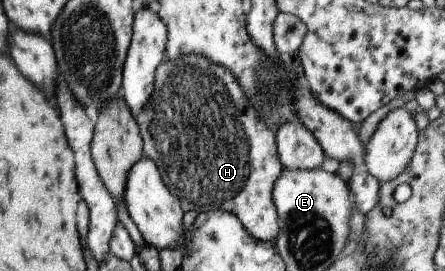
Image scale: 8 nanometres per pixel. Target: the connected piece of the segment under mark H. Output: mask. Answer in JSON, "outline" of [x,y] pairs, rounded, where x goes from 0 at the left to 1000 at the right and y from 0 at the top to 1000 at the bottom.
{"outline":[[[436,196],[398,207],[391,225],[371,218],[360,232],[355,255],[351,255],[342,351],[333,380],[324,387],[319,410],[312,410],[308,424],[303,424],[303,443],[315,465],[317,502],[321,506],[321,572],[351,598],[369,675],[378,686],[378,697],[404,734],[409,779],[440,775],[454,786],[472,779],[474,771],[494,771],[499,779],[512,779],[512,786],[526,786],[526,793],[539,808],[544,830],[548,830],[548,845],[557,852],[566,875],[584,882],[584,889],[598,889],[598,897],[618,897],[629,834],[625,782],[620,779],[620,764],[616,764],[616,738],[611,734],[611,705],[620,661],[634,646],[636,609],[627,583],[618,494],[602,476],[602,461],[593,454],[593,439],[584,439],[584,424],[575,417],[575,402],[566,395],[566,380],[562,380],[557,358],[548,351],[535,292],[530,292],[530,277],[521,277],[521,262],[512,262],[506,247],[485,240],[485,232],[472,232],[467,218],[458,218],[458,210],[449,210],[449,203],[436,203]]]}

